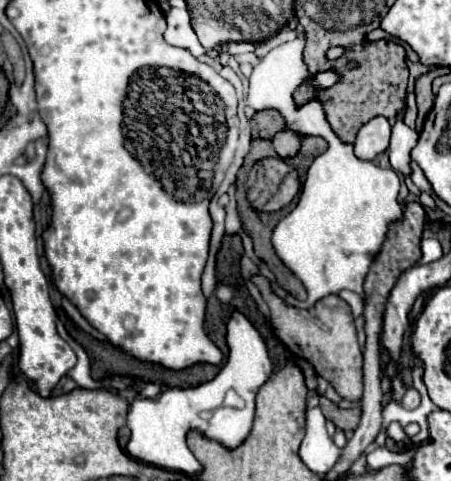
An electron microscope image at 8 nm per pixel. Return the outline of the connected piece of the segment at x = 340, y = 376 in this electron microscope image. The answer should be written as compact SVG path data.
M255 276L253 282L263 292L263 298L267 300L271 308L271 324L275 328L275 334L279 340L295 354L305 358L313 364L315 372L323 378L327 378L337 394L345 400L361 400L363 394L363 352L357 342L357 330L355 320L351 314L351 308L345 300L341 300L335 294L329 294L321 298L313 308L309 310L297 310L281 302L273 292L269 282L263 276Z

